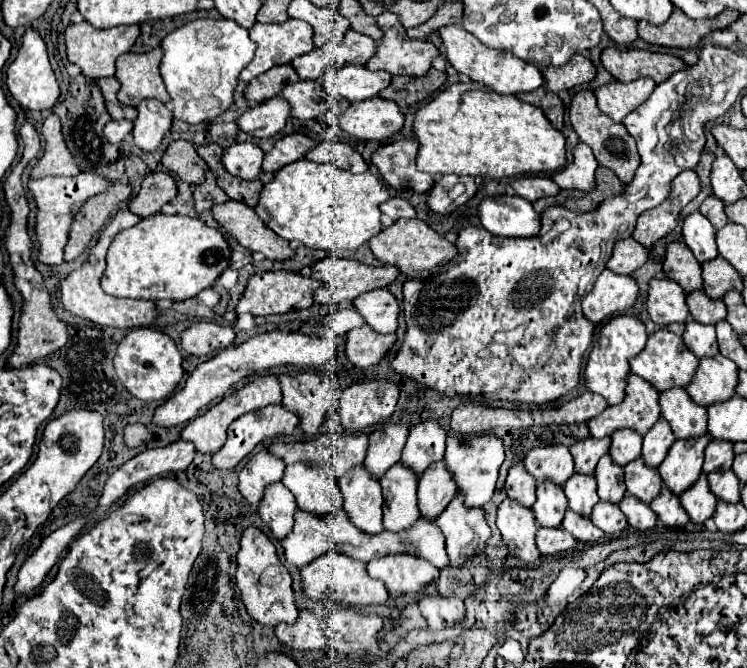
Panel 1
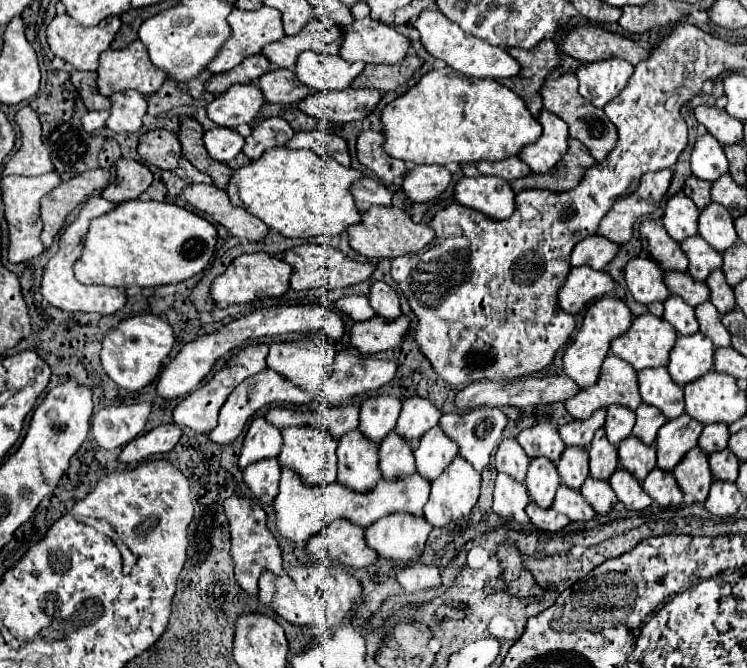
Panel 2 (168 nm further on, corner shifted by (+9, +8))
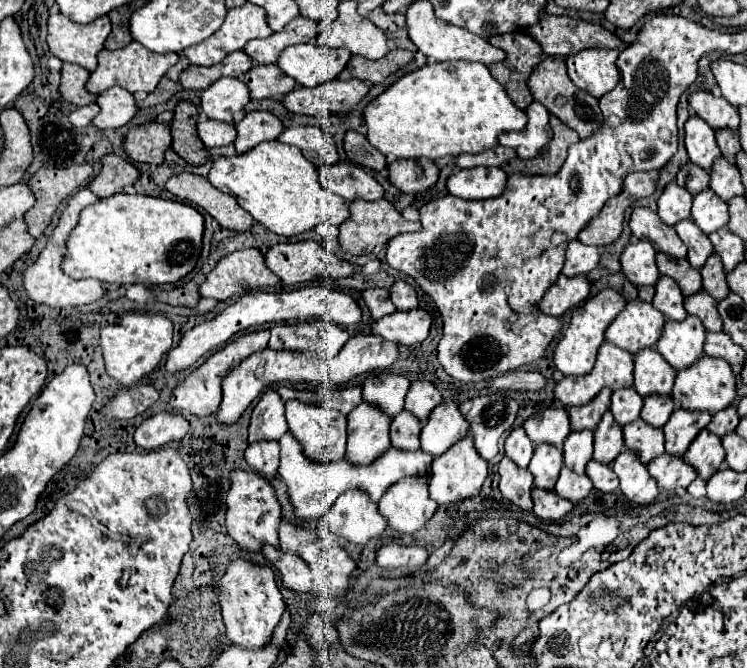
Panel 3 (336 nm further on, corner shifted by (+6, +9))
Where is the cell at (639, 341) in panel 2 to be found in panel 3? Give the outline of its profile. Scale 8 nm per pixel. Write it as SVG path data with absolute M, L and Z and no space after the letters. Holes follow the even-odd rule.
M634 299L626 303L626 311L614 319L610 329L606 329L606 341L636 355L646 347L656 347L664 323L666 319L658 309L650 303Z

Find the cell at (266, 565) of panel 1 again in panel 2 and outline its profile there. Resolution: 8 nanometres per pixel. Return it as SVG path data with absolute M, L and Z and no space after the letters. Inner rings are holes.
M229 496L223 502L227 520L229 520L229 532L231 532L231 558L235 562L235 578L239 586L249 592L257 594L257 580L261 572L267 568L273 574L283 574L283 556L277 538L267 528L267 514L261 508L261 504L255 498L245 496Z

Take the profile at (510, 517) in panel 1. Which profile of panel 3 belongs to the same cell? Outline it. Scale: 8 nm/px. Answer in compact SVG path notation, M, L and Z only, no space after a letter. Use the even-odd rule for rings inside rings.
M502 459L498 463L498 473L500 473L500 491L506 501L512 505L530 511L532 509L532 477L530 471L518 469L510 459Z

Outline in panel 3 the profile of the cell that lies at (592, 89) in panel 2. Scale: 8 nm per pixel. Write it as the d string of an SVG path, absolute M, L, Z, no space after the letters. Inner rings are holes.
M586 49L568 57L568 75L578 89L586 89L600 99L620 81L616 59L616 49Z

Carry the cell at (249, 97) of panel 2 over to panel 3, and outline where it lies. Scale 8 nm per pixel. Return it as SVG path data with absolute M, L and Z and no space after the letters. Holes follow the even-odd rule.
M220 77L214 85L202 91L202 111L216 121L234 123L236 115L244 113L244 107L250 103L250 89L242 79Z

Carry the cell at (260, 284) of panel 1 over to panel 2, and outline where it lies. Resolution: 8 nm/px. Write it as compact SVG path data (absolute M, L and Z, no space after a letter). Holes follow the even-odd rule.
M257 252L257 254L241 254L237 256L229 268L217 276L211 284L211 298L215 302L225 302L225 304L247 304L259 296L263 298L275 298L275 296L283 296L289 288L289 276L291 276L291 266L283 260L271 258L265 252Z

